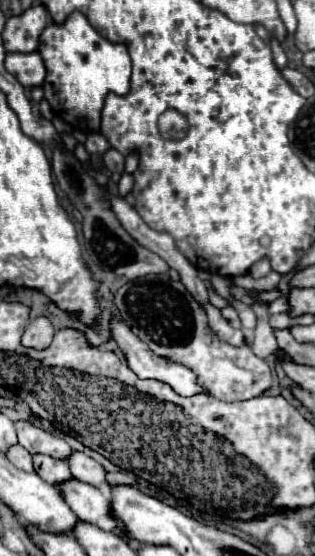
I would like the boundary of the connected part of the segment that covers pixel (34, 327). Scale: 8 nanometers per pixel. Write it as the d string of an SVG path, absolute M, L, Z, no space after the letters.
M39 316L39 318L29 322L29 326L27 326L25 334L23 334L23 344L31 346L31 348L37 348L37 350L43 350L43 348L47 348L51 344L53 336L55 336L55 328L49 322L49 318Z

